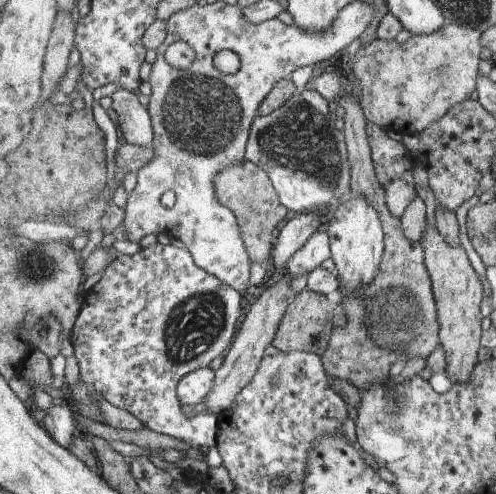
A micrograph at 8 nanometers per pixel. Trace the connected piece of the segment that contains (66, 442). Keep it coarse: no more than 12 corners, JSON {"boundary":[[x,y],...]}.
{"boundary":[[69,403],[51,405],[44,427],[63,447],[77,432]]}

